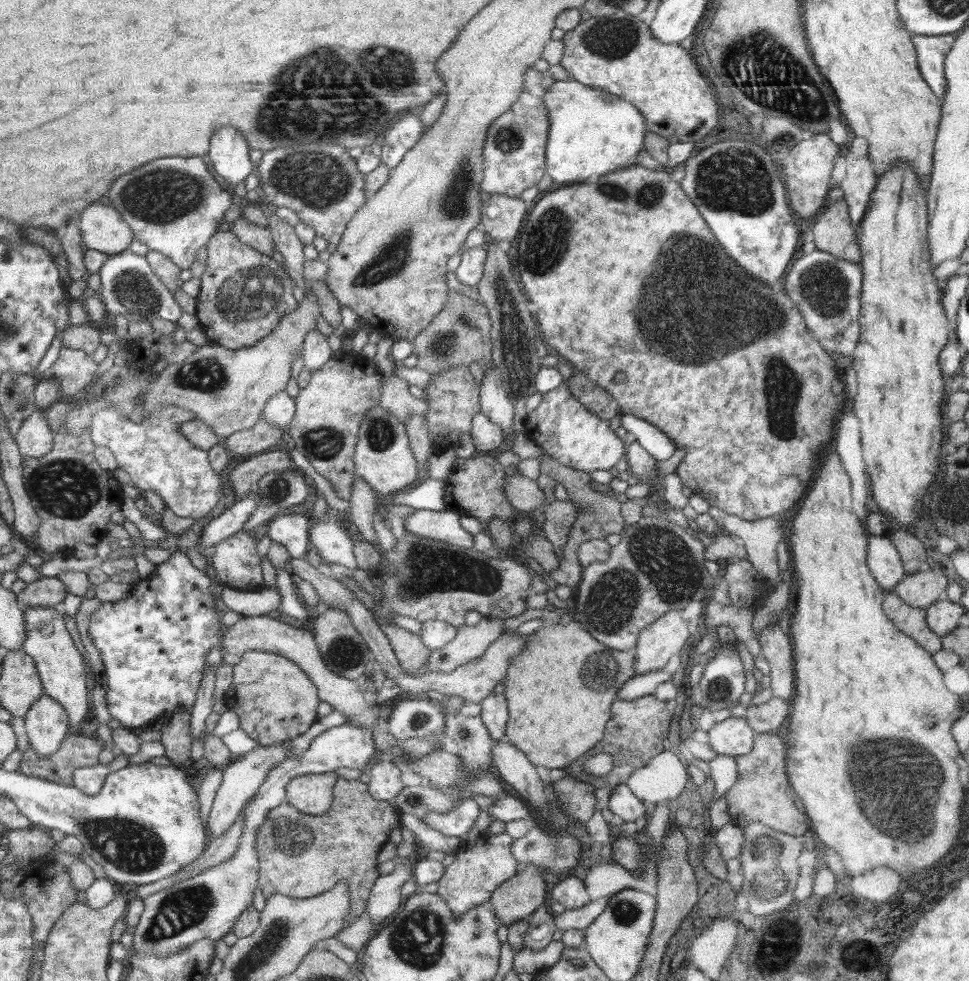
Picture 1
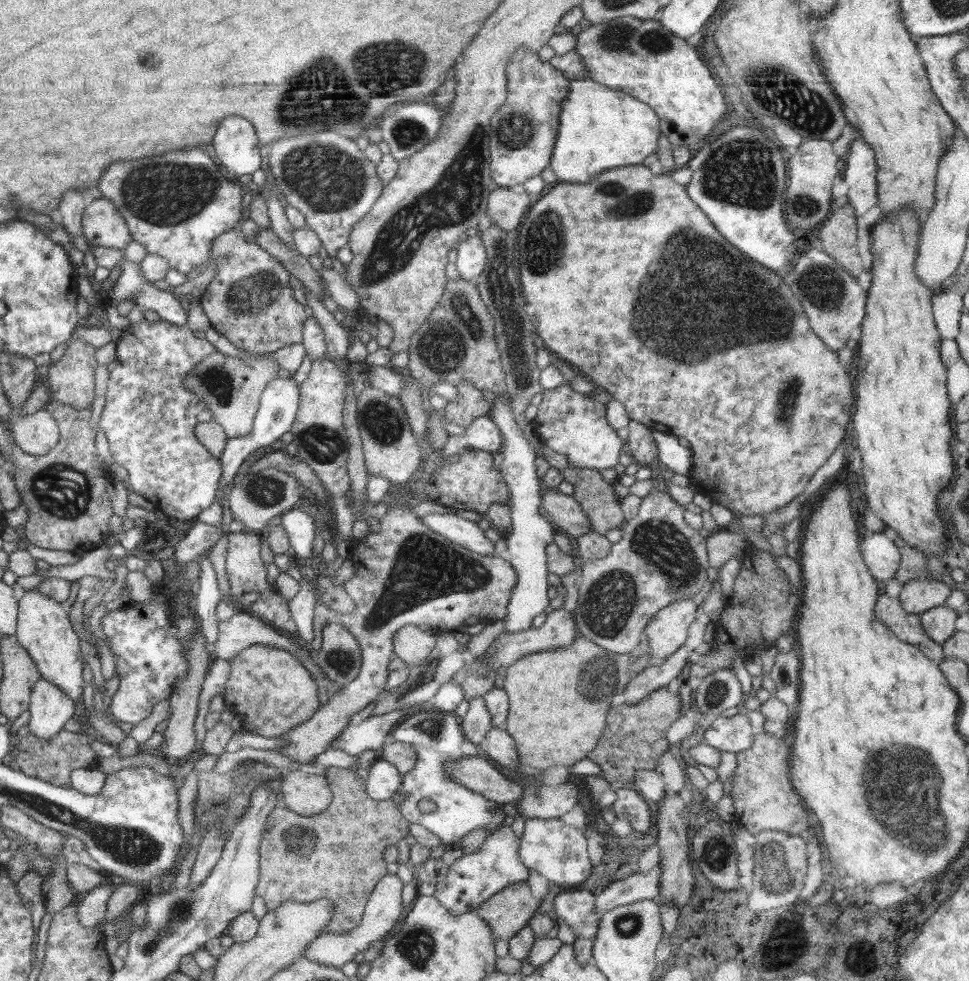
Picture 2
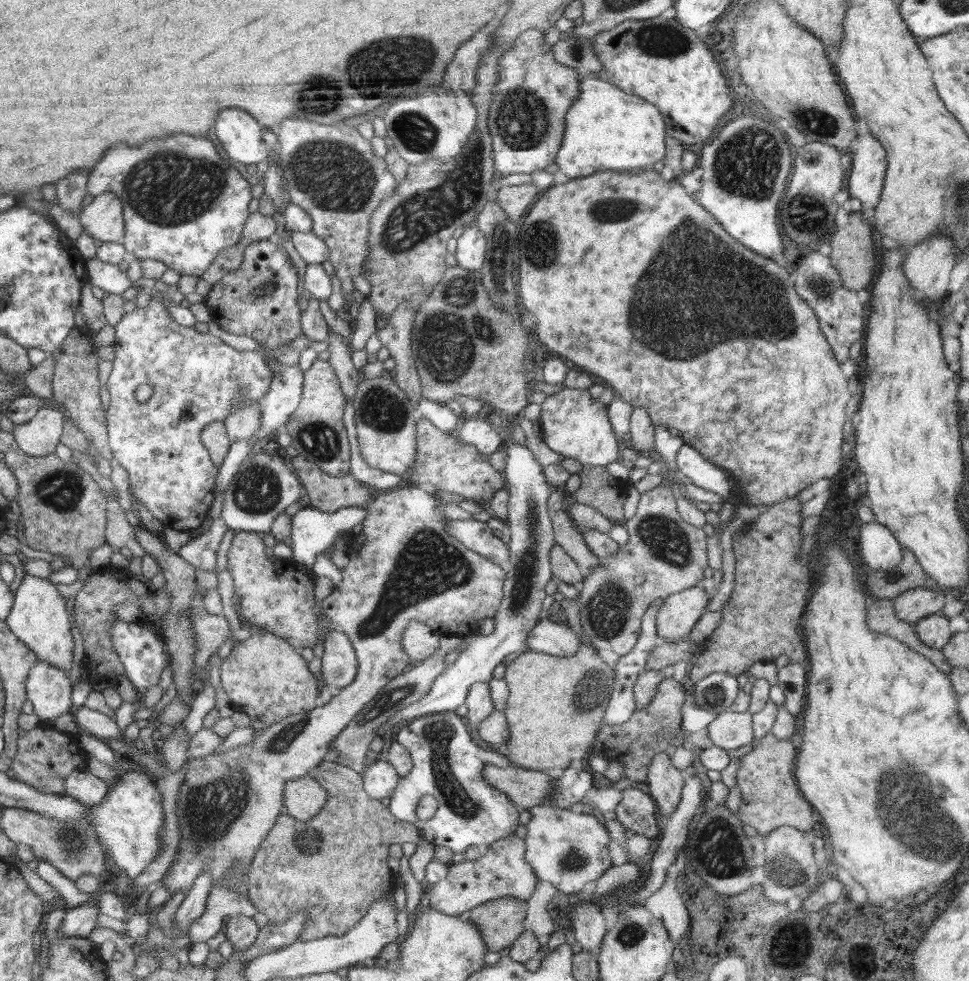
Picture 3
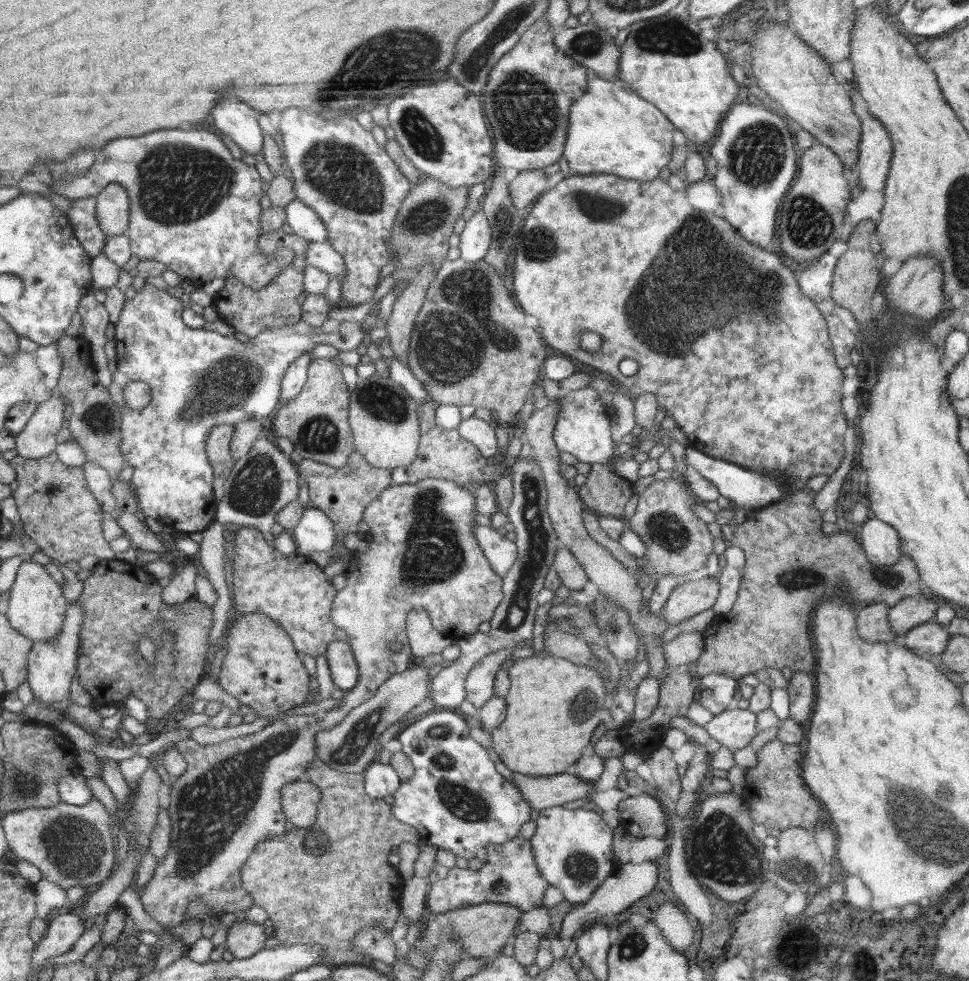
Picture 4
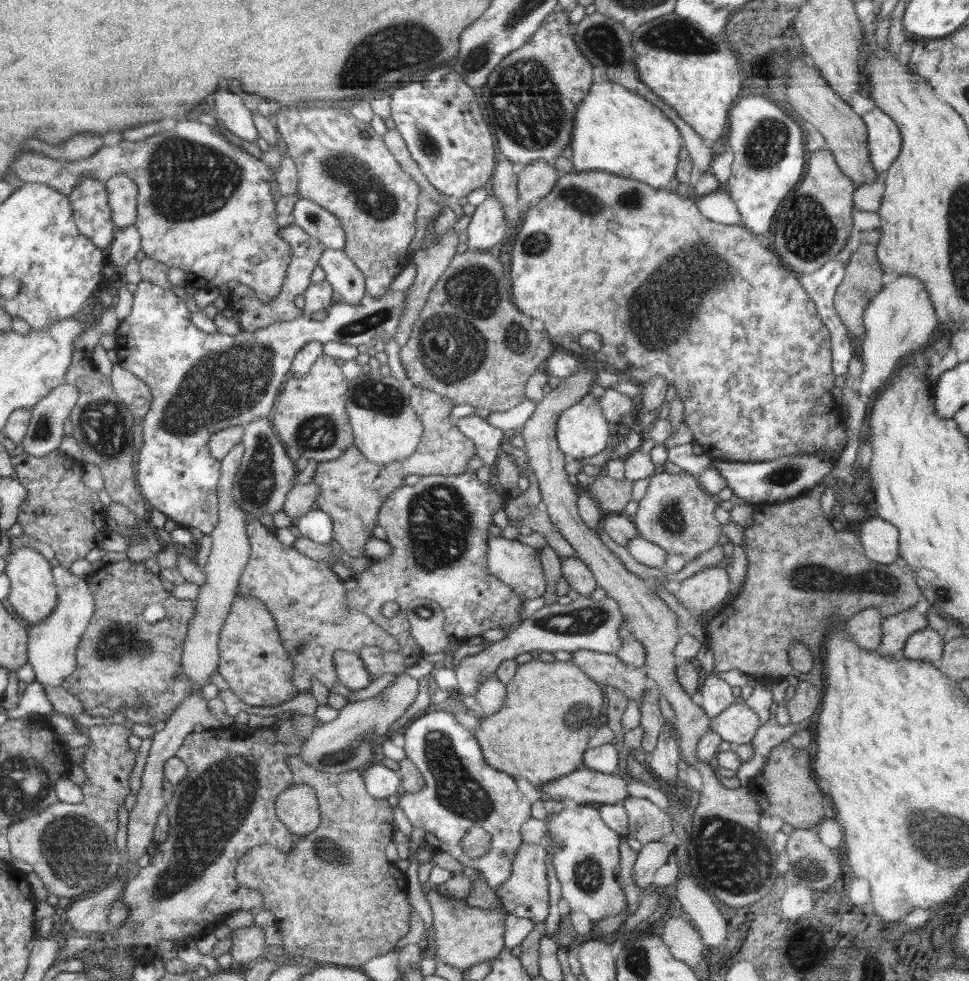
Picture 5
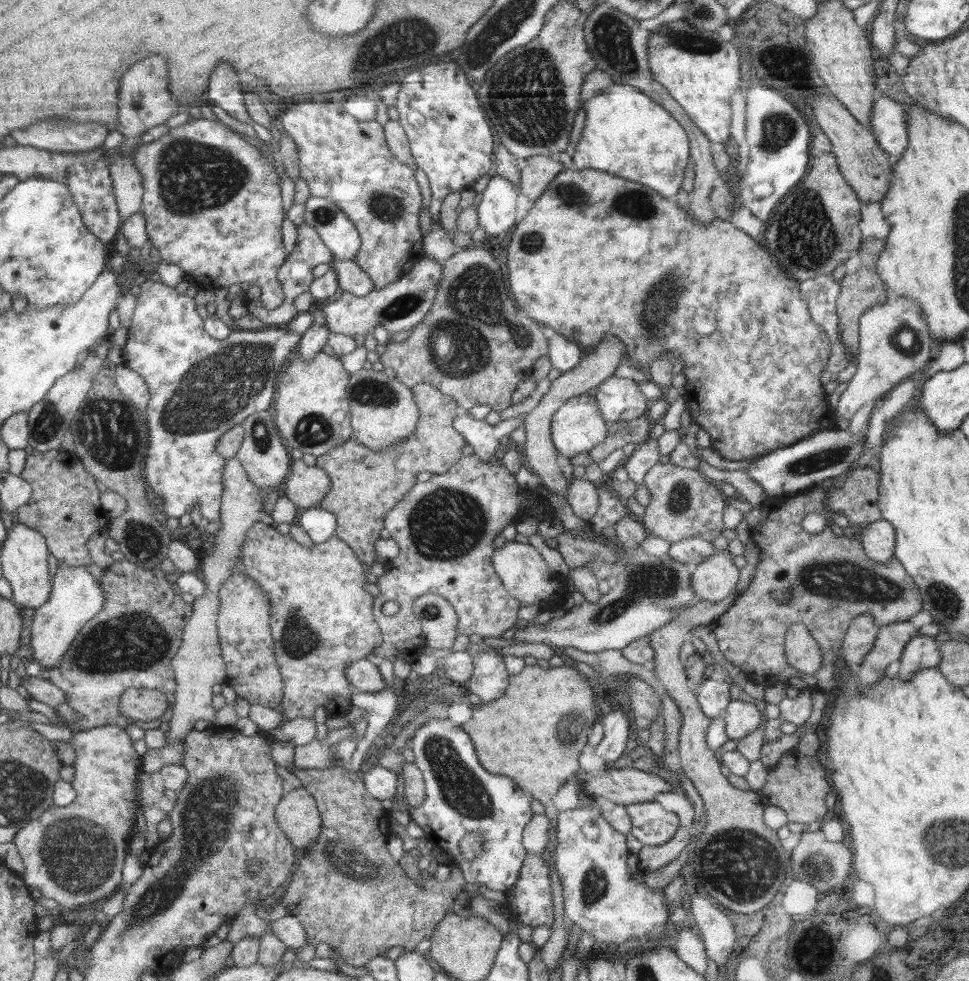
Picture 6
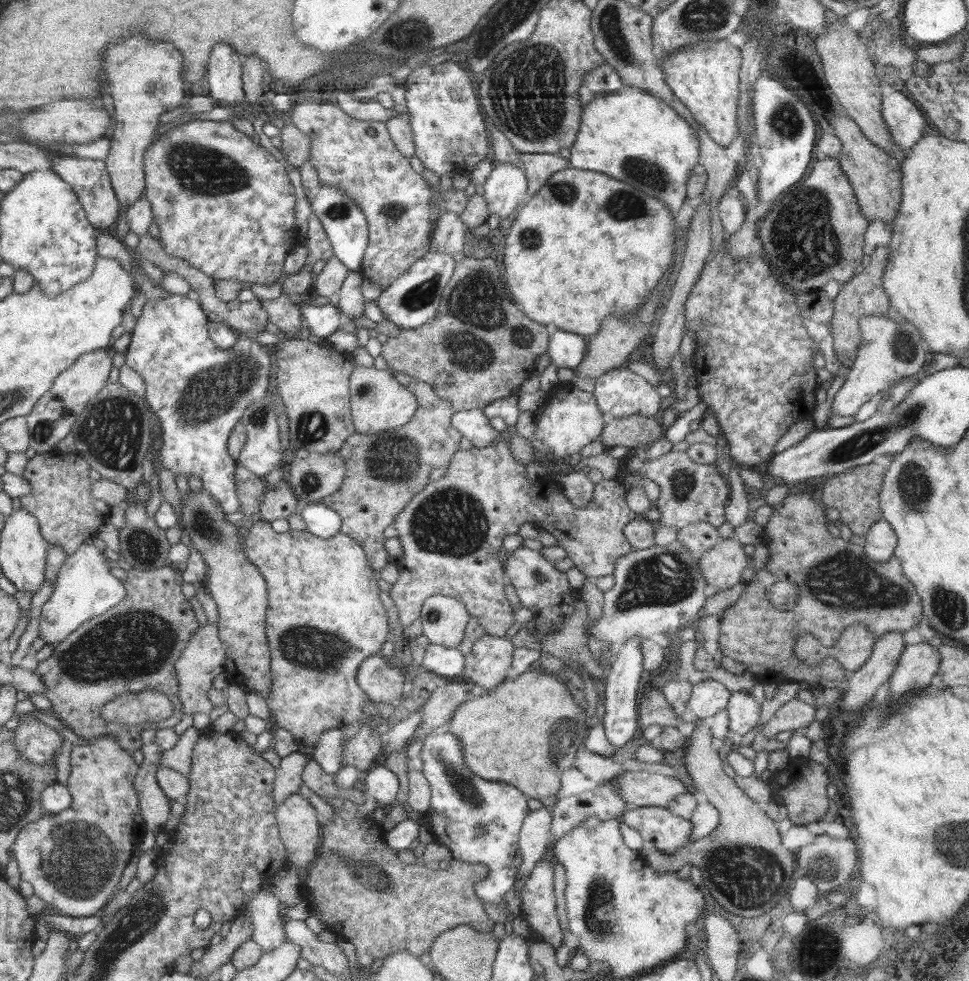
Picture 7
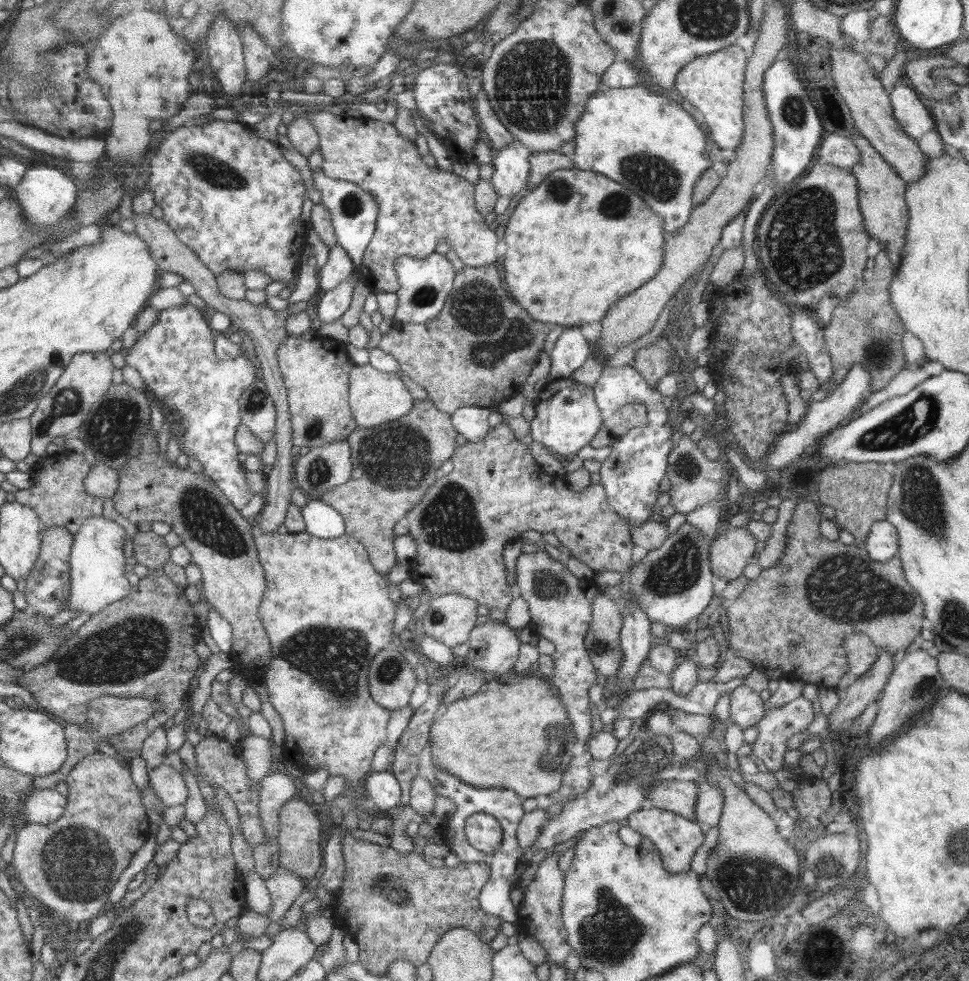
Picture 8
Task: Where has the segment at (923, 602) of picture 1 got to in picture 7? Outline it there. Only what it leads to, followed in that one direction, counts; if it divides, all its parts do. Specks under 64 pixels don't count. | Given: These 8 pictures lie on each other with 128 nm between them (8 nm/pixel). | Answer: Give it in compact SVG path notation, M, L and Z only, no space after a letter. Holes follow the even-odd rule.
M889 632L875 639L870 658L848 675L848 690L845 690L844 708L847 711L863 708L872 702L876 690L892 676L893 670L905 647L905 634Z

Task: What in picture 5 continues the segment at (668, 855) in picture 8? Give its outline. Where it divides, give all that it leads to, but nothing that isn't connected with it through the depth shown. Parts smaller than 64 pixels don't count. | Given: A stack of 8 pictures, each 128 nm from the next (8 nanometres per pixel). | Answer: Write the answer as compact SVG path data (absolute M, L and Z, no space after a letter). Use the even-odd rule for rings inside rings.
M626 797L622 802L628 816L628 835L642 844L657 841L675 829L676 817L656 806L650 798Z

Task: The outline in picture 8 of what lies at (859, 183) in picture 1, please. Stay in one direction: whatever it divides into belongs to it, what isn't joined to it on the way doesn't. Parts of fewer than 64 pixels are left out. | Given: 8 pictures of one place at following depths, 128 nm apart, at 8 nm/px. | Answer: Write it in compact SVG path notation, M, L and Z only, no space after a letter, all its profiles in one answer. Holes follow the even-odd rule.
M908 83L897 84L889 97L896 122L911 139L919 140L923 134L935 128L931 111L922 103Z

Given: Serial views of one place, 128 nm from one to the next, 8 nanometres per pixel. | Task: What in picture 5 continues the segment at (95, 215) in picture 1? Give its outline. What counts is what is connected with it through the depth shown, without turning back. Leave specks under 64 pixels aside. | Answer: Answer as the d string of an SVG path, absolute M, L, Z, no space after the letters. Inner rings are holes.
M116 174L105 182L112 222L116 228L135 224L137 219L137 184L125 174Z

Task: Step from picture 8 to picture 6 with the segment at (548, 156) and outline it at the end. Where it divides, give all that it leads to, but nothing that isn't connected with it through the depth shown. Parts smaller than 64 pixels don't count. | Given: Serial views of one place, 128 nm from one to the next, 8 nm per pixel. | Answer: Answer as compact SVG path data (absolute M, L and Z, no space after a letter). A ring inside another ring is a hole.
M532 156L520 161L521 183L519 188L522 194L535 201L546 187L562 172L563 166L558 158L550 156Z

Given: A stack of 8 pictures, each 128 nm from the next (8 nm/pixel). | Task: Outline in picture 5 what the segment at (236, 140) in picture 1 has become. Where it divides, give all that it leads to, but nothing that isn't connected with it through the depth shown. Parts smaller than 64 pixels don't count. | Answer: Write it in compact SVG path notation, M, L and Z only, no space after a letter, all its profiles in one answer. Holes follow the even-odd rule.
M222 84L214 92L214 108L213 113L234 136L248 142L256 141L259 137L252 120L253 113L244 105L244 101L240 100L240 96L228 92Z

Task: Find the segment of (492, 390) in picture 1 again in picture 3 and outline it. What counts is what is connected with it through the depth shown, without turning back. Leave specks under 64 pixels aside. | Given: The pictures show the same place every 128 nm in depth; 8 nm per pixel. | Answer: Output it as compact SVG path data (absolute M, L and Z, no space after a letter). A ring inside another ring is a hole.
M510 440L503 447L506 450L506 465L502 469L506 487L509 492L507 504L506 525L510 530L510 559L501 567L505 572L503 597L495 620L494 631L488 635L473 635L462 649L458 658L440 673L436 678L430 692L420 700L400 709L393 717L389 718L378 730L382 737L393 724L407 723L425 714L455 711L458 706L465 703L470 687L475 682L489 682L493 679L492 670L512 652L523 653L527 650L526 637L530 629L545 614L542 608L546 598L546 584L553 577L551 572L550 552L555 545L555 536L548 515L546 502L550 498L551 489L546 480L543 466L538 463L526 445Z

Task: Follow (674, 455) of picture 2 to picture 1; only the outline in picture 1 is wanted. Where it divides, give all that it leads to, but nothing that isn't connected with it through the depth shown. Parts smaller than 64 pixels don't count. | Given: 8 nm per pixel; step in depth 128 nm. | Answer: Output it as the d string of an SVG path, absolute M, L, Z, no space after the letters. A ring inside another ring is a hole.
M622 413L620 422L658 462L668 460L676 452L674 441L643 418Z

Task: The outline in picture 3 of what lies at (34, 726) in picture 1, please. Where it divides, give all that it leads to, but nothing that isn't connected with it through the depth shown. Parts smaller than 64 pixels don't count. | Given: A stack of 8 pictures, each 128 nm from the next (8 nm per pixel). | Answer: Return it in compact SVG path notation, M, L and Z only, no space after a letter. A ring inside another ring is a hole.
M37 660L30 669L26 679L27 699L33 704L33 712L38 716L41 725L48 725L49 720L53 720L61 714L74 711L72 704L72 682L69 673L61 668L54 668L47 662Z

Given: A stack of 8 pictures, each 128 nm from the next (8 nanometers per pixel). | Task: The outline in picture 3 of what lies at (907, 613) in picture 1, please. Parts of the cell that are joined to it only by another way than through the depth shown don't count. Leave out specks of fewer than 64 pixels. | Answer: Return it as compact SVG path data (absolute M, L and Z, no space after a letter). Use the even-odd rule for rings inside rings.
M890 599L870 600L867 605L867 625L876 632L887 634L922 656L931 660L942 672L949 674L952 665L946 660L943 651L926 646L916 634L913 625L905 623L895 615L893 601Z

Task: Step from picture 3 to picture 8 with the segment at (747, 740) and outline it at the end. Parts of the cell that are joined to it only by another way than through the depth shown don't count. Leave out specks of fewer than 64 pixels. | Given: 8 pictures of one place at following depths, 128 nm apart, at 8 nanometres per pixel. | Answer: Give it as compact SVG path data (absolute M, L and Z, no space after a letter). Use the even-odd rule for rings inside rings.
M738 685L730 693L730 722L738 724L744 731L750 728L765 715L764 701L747 685Z

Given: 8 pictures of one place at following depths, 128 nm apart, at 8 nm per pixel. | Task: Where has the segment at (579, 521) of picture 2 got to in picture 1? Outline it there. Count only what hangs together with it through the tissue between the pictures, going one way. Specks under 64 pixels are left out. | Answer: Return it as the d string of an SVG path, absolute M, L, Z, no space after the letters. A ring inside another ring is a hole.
M507 475L505 480L505 497L517 513L527 513L544 504L544 495L537 481L525 475ZM554 499L545 513L545 536L557 549L562 548L569 538L569 532L578 516L578 510L569 499Z

